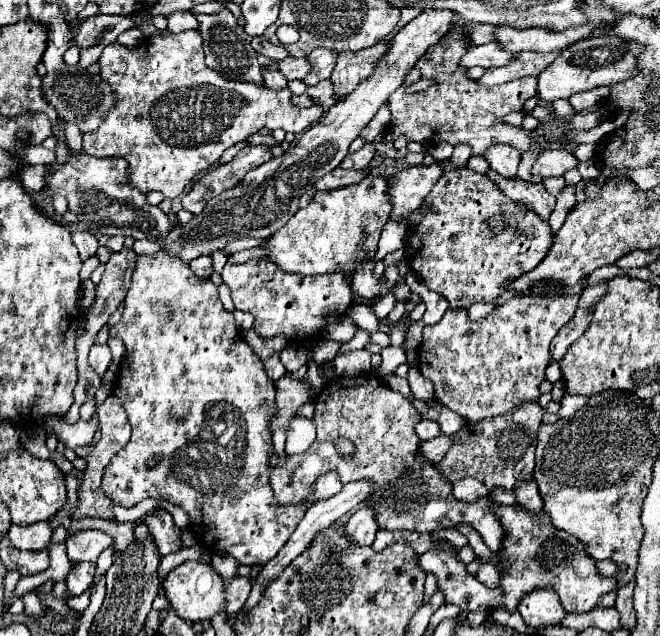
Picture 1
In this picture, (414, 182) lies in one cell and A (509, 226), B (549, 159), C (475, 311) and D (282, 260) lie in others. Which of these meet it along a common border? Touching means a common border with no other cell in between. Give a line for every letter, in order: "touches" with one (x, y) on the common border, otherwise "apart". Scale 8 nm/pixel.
A: touches (430, 190)
B: apart
C: apart
D: touches (389, 199)

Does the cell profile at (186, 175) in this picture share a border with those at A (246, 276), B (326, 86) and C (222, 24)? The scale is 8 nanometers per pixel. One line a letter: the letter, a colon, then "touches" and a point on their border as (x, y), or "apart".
A: apart
B: touches (320, 106)
C: touches (219, 72)

